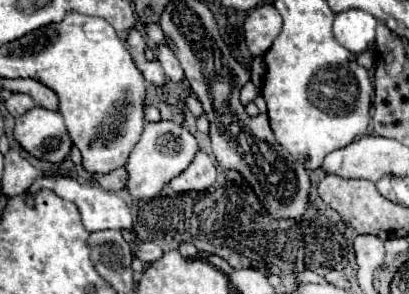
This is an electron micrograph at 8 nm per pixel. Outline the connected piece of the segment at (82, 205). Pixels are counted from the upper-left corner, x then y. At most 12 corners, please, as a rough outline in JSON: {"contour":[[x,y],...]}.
{"contour":[[39,178],[27,202],[39,190],[79,206],[87,230],[129,230],[129,204],[97,182]]}

